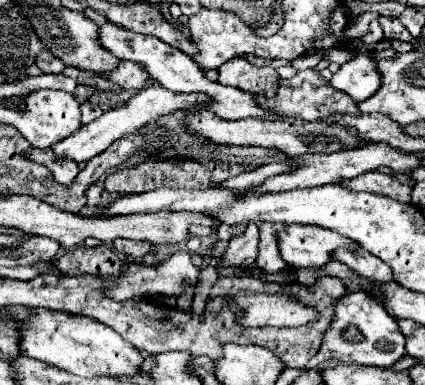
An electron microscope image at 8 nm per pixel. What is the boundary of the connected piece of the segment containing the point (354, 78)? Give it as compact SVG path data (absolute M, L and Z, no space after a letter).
M360 52L340 66L340 70L332 76L330 84L336 90L342 90L352 96L356 102L362 102L378 92L382 84L382 74L378 70L376 60Z

